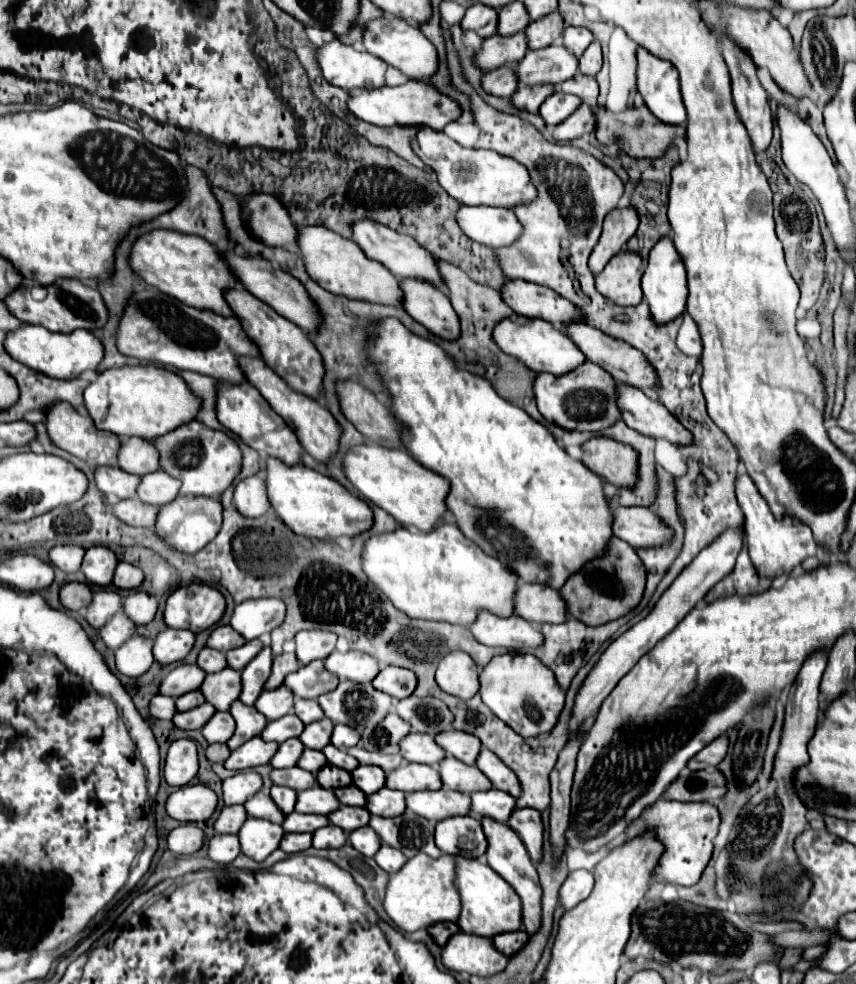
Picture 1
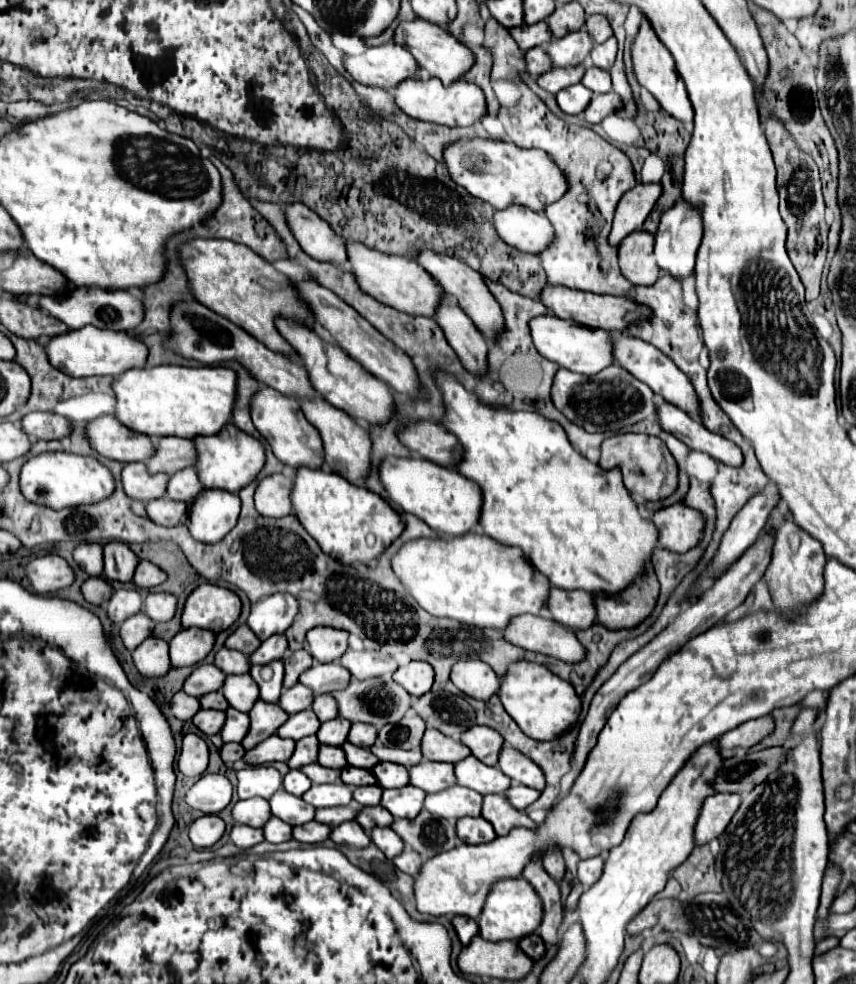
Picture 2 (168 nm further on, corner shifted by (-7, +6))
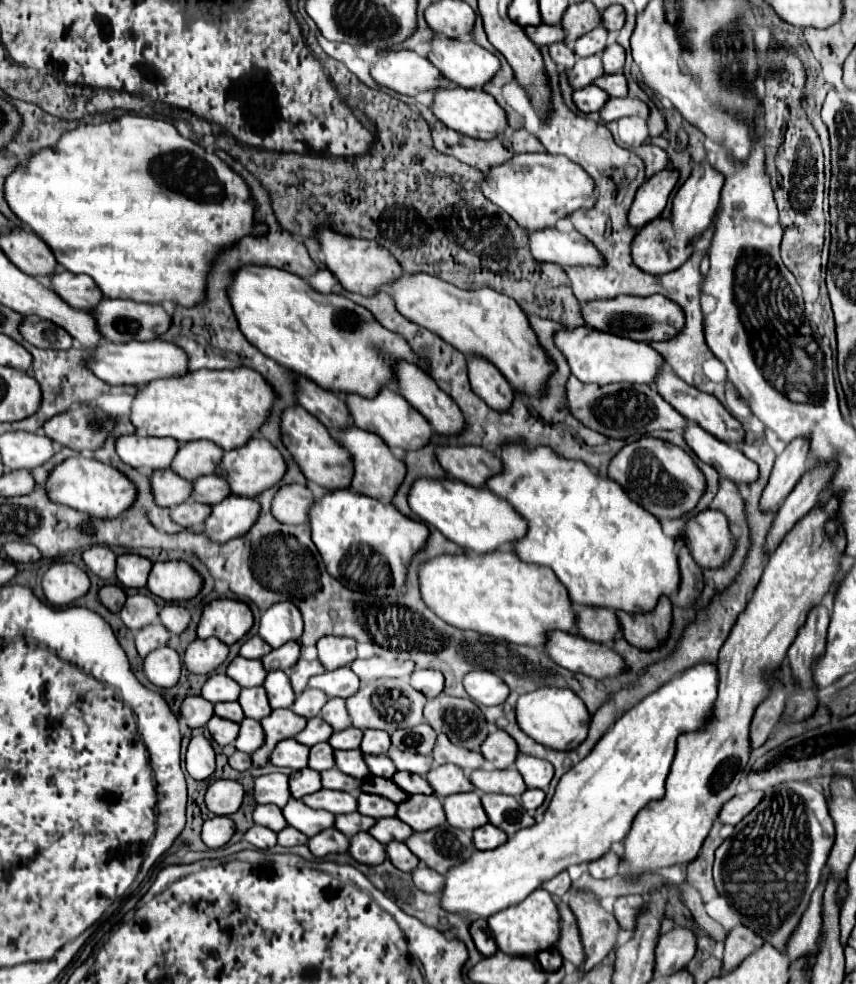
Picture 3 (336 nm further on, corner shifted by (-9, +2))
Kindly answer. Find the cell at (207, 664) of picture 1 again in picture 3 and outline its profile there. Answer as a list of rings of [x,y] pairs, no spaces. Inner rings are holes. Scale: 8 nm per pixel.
[[[237,656],[227,668],[227,676],[233,678],[243,688],[263,686],[265,674],[267,670],[261,666],[261,660],[247,660],[241,656]]]

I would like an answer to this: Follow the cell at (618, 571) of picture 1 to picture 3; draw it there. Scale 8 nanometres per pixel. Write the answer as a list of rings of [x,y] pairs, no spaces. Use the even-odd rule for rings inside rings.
[[[661,598],[653,612],[649,614],[625,614],[617,612],[621,622],[621,636],[639,650],[653,650],[661,642],[667,640],[671,622],[673,622],[673,606],[669,598]]]

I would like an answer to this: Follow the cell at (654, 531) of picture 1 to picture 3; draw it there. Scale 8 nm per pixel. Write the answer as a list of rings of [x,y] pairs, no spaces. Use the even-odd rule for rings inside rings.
[[[705,510],[687,522],[689,548],[701,568],[721,568],[737,546],[729,520],[719,510]]]

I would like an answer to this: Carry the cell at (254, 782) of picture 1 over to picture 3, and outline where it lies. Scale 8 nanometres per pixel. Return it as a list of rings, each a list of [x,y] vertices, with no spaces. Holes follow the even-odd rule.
[[[267,774],[255,778],[255,800],[257,804],[275,804],[279,808],[289,802],[291,790],[285,774]]]

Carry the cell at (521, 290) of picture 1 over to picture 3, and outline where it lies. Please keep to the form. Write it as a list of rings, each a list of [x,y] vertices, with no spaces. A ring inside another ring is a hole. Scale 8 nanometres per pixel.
[[[651,294],[645,298],[617,296],[617,298],[609,298],[609,300],[593,300],[593,302],[585,302],[581,312],[583,312],[585,322],[589,326],[593,326],[595,330],[617,334],[617,336],[637,340],[637,342],[639,340],[645,340],[645,342],[669,340],[675,334],[679,334],[685,324],[683,310],[673,300],[669,300],[661,294]]]

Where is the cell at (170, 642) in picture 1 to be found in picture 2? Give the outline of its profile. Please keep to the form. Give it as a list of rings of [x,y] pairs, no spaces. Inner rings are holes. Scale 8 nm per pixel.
[[[187,628],[177,632],[169,642],[171,666],[193,666],[201,662],[213,648],[215,634],[203,628]]]

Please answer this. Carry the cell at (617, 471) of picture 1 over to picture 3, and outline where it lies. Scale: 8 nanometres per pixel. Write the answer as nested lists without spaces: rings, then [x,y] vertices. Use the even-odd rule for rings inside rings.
[[[649,436],[627,444],[609,462],[609,478],[621,484],[621,488],[633,502],[643,506],[659,520],[675,520],[691,512],[707,488],[705,476],[685,450],[671,442]]]

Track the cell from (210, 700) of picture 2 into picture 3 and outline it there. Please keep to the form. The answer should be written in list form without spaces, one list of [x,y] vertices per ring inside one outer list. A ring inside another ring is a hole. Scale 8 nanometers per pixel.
[[[221,702],[221,704],[215,704],[215,716],[231,720],[231,722],[237,722],[237,724],[245,718],[239,702]]]

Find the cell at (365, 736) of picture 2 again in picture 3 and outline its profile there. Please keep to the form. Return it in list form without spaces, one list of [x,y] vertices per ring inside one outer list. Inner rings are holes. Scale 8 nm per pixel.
[[[365,730],[363,742],[361,742],[361,750],[365,754],[385,754],[385,750],[389,750],[389,746],[391,746],[389,732]]]

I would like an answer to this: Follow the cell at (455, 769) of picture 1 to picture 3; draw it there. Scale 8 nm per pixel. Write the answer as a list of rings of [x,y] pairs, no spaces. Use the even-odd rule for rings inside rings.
[[[481,768],[471,772],[469,778],[475,784],[475,788],[481,792],[497,792],[497,794],[509,794],[519,798],[527,790],[521,774],[517,774],[515,768],[507,768],[507,770]]]

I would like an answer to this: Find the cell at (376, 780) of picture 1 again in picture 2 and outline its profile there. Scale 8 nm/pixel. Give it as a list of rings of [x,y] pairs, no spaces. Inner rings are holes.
[[[379,762],[371,772],[377,778],[377,784],[381,788],[395,788],[395,786],[409,784],[409,774],[405,766],[395,766],[391,762]]]

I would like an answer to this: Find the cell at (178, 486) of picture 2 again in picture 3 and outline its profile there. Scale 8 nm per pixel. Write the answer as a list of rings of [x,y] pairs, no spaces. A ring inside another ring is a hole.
[[[211,474],[211,476],[201,476],[195,480],[195,490],[191,494],[191,500],[213,506],[221,502],[225,496],[231,496],[229,484],[223,478],[219,478],[219,474]]]

